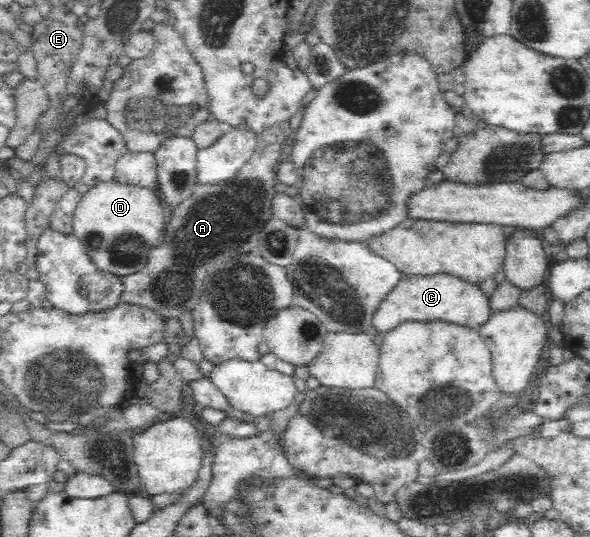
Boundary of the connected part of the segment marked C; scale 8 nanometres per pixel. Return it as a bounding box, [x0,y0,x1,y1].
[373,273,492,333]

